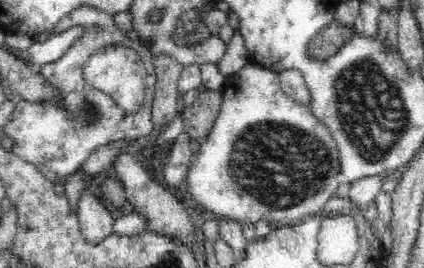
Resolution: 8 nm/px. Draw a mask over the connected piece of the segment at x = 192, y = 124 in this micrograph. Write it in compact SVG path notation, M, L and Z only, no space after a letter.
M205 89L195 103L182 111L184 131L190 138L203 143L214 126L223 102L223 92Z

